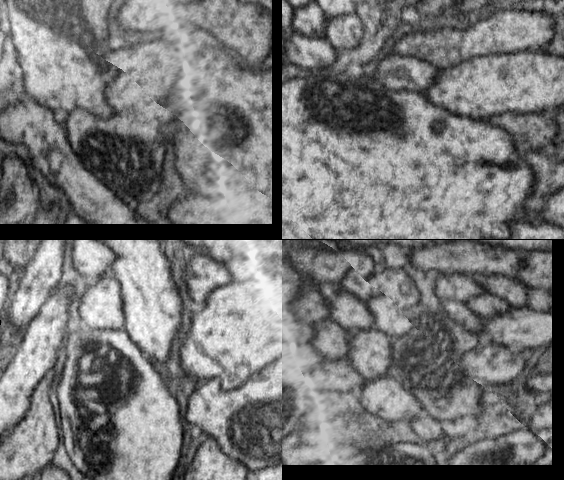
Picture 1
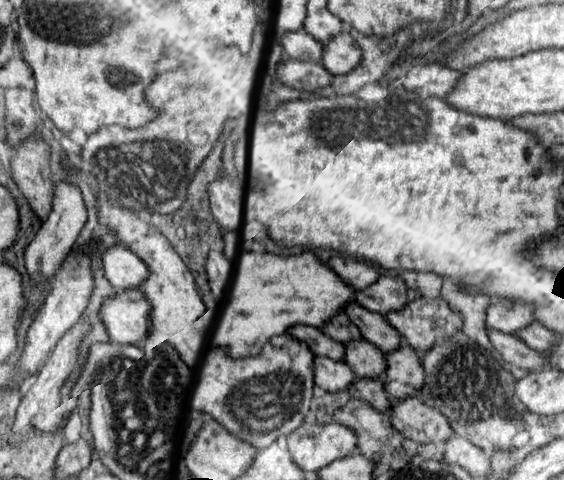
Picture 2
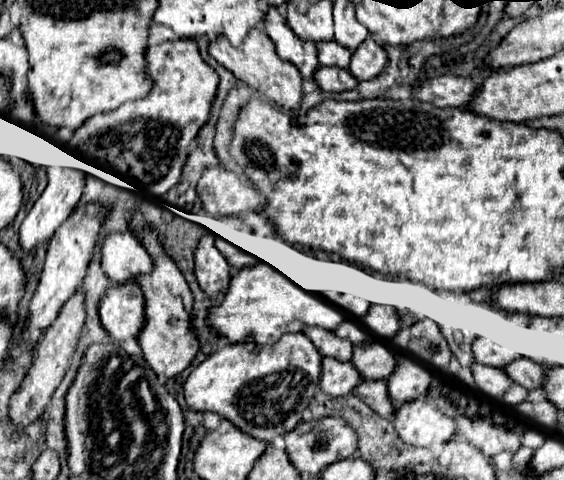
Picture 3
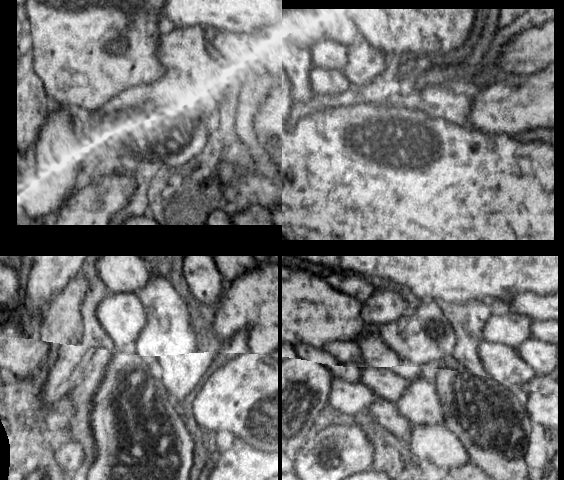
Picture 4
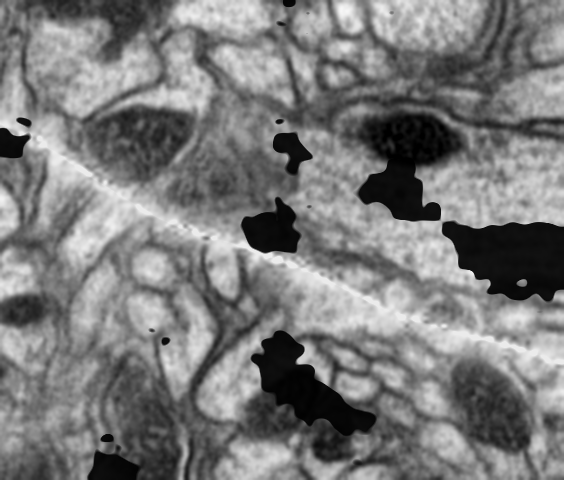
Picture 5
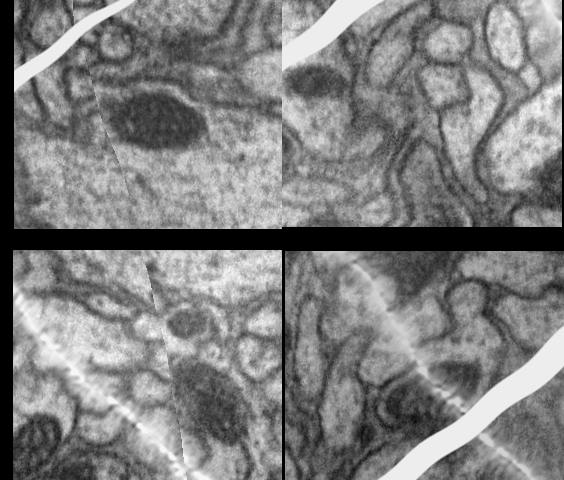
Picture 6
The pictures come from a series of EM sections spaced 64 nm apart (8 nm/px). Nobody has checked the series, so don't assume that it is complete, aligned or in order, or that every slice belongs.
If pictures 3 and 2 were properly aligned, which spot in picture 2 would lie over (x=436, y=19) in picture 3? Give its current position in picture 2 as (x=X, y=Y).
(x=413, y=21)

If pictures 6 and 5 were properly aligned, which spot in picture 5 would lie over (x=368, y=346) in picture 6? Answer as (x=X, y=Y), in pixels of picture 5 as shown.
(x=72, y=79)

